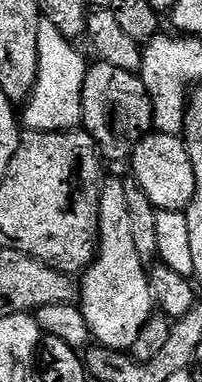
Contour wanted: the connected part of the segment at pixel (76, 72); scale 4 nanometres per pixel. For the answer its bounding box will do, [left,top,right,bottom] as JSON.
[21,19,89,132]

